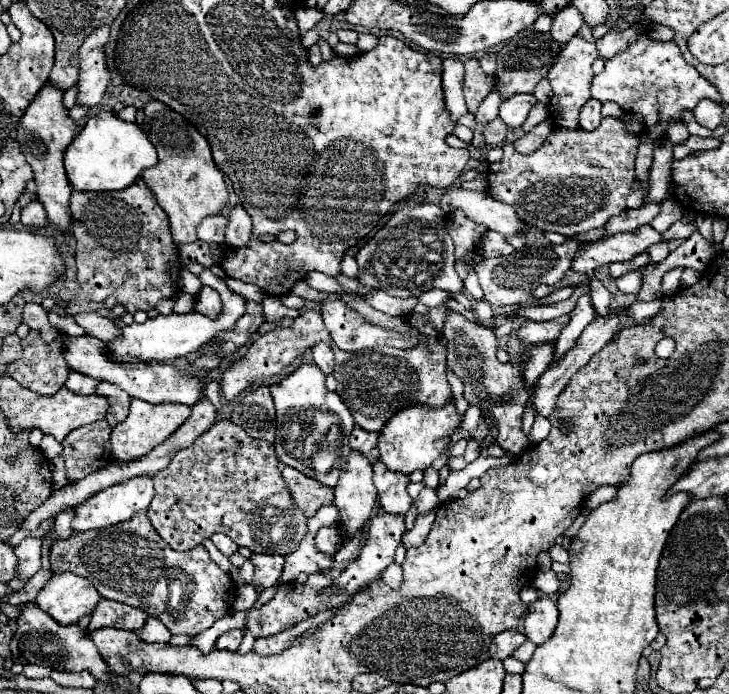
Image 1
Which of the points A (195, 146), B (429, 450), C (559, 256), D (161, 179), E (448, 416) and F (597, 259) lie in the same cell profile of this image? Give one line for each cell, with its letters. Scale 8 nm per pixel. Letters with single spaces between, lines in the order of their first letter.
A D
B E
C
F

